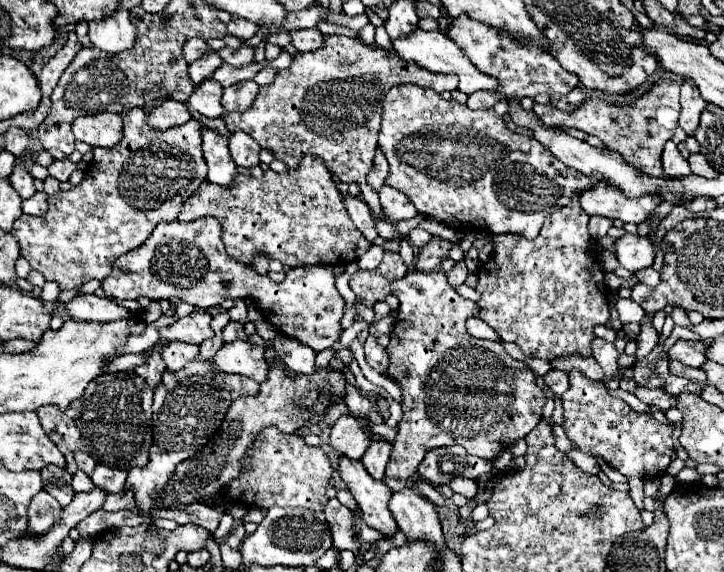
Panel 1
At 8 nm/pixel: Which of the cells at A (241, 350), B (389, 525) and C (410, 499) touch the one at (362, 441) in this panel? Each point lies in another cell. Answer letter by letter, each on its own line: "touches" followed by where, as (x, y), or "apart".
A: apart
B: touches (349, 458)
C: apart

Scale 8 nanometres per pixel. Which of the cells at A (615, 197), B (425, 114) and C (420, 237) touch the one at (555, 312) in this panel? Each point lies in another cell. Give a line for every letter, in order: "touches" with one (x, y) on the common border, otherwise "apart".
A: touches (583, 210)
B: touches (540, 227)
C: apart

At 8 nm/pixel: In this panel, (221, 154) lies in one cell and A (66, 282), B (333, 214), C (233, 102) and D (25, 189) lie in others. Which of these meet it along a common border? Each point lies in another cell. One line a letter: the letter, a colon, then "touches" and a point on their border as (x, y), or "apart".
A: touches (203, 153)
B: touches (221, 186)
C: apart
D: apart

